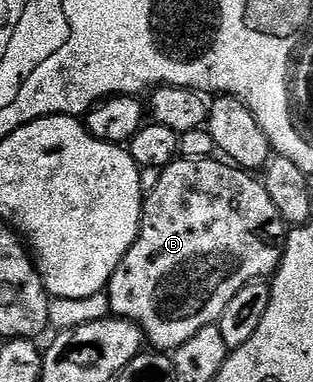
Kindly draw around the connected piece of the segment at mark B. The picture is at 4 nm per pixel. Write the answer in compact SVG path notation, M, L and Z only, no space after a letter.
M176 157L169 166L162 168L157 185L146 192L137 241L133 241L129 253L125 253L121 265L117 265L113 277L107 282L105 294L110 314L114 318L127 319L129 322L138 325L143 330L144 340L150 346L152 343L155 346L152 348L156 352L173 353L181 345L185 345L185 341L189 341L189 337L193 337L193 333L198 333L206 327L216 326L221 313L225 313L225 305L229 305L229 301L233 301L233 297L237 297L237 293L243 286L247 283L257 283L274 276L275 272L279 269L279 263L283 259L283 244L288 230L288 224L283 222L281 213L277 213L277 205L273 205L273 200L269 198L269 193L254 174L248 173L232 165L230 162L220 161L215 157L210 159L184 159Z

